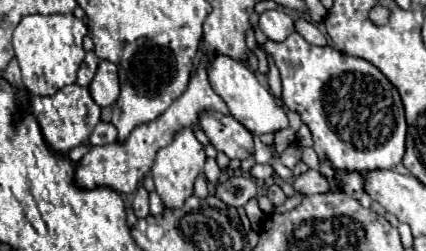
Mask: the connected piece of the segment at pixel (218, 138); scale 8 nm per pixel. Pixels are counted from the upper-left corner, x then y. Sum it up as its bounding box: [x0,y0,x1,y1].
[199,111,253,161]

